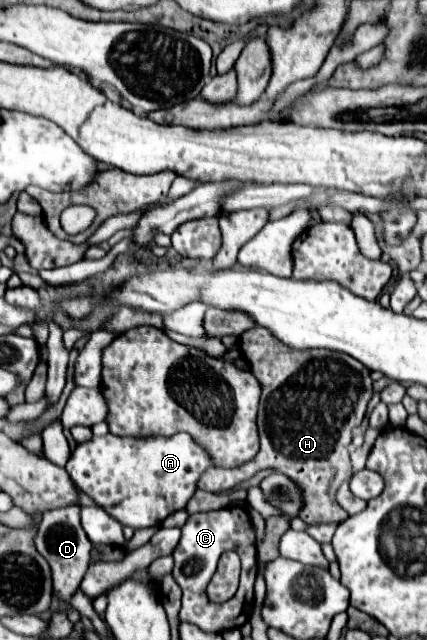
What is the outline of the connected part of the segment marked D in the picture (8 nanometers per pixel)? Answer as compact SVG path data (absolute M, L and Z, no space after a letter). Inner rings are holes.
M64 506L60 510L48 510L42 514L42 522L36 534L36 550L46 558L52 568L54 592L60 600L70 600L74 590L80 586L82 576L90 564L92 542L80 526L80 506Z

